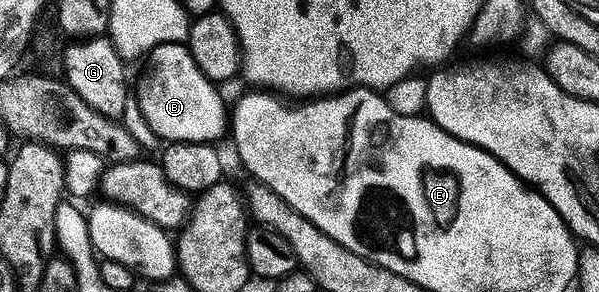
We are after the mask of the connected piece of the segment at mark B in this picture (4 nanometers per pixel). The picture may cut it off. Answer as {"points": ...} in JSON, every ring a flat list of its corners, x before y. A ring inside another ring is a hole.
{"points":[[173,43,157,46,150,55,147,57,148,65,141,77,139,87,135,89,135,97,139,99,139,104,137,104,138,110,143,114,145,120,147,121,149,127,153,129,156,135,160,138,162,142,165,143,183,143,183,144,218,144,224,136,228,136,229,128,231,125,231,119,229,116,228,108,225,109,225,101,222,95,219,93,220,88,213,84,209,78,199,69,199,65,195,64,195,59,191,57,191,53,186,44]]}

